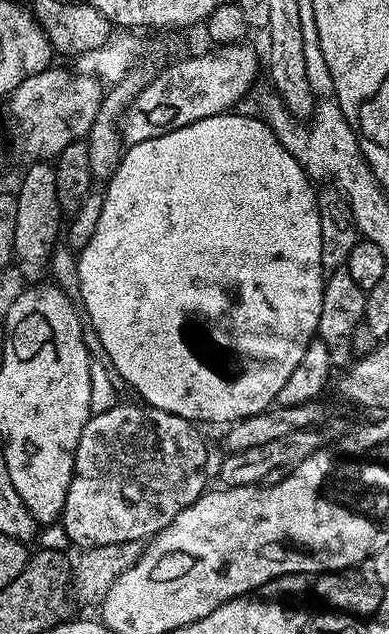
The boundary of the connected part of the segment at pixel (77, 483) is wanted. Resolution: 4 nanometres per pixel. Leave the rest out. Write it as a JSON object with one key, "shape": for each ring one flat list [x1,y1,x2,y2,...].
{"shape":[[118,402,104,414,90,415,87,426,83,426,83,434,79,434,73,477,67,490,65,509,59,517,66,538,78,544,78,549,115,546,115,542,148,541,171,526,173,519,183,514,183,510,207,490,209,448,201,437,202,429,192,420,167,414,167,410,136,403]]}

